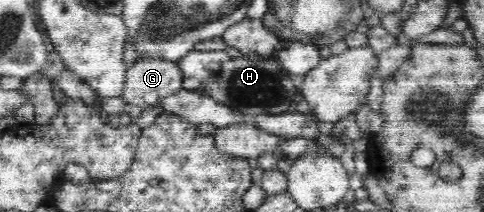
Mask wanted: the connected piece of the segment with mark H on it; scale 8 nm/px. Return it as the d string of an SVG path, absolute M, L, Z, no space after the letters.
M192 50L178 60L182 69L184 80L183 89L204 95L215 103L244 116L278 116L279 114L294 111L296 101L300 99L305 75L292 74L284 68L281 60L275 53L258 54L248 52L237 58L231 58L224 50Z

